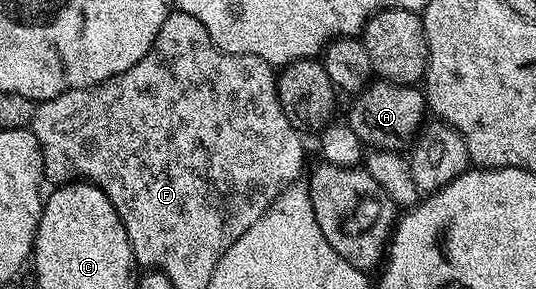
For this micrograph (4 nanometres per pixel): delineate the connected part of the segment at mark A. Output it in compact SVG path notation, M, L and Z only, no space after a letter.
M374 79L354 96L347 122L362 146L401 151L417 136L418 129L426 120L425 113L427 117L427 102L424 92L417 85L400 85L394 81Z

